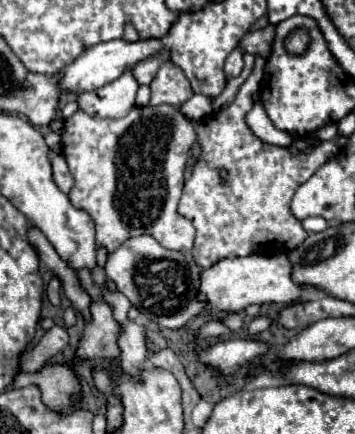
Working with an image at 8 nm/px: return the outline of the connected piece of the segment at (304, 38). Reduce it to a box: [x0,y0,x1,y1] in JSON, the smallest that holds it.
[284,28,310,56]

